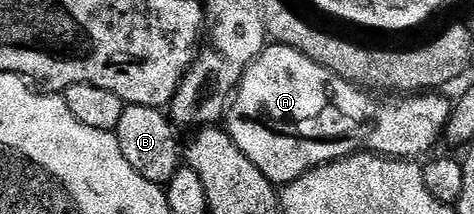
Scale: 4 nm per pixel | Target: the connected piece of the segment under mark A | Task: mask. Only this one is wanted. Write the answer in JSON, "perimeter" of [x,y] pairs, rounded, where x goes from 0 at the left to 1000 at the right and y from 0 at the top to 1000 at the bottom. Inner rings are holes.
{"perimeter":[[[565,206],[530,285],[525,318],[513,332],[513,364],[504,379],[504,411],[496,425],[485,500],[475,537],[475,603],[500,673],[500,692],[508,692],[508,710],[517,710],[517,729],[525,729],[525,748],[534,748],[534,766],[542,766],[546,799],[582,874],[595,879],[612,860],[618,841],[643,822],[643,804],[652,804],[660,785],[732,738],[741,720],[800,720],[806,738],[846,738],[852,748],[884,748],[890,743],[890,720],[903,715],[901,724],[907,724],[911,715],[907,701],[924,673],[926,645],[930,664],[930,650],[937,640],[943,565],[956,519],[954,463],[932,458],[926,439],[932,435],[884,430],[873,449],[825,449],[819,453],[825,458],[819,477],[806,477],[800,463],[806,453],[753,407],[741,383],[730,383],[726,364],[713,364],[703,336],[677,318],[677,299],[652,280],[652,262],[643,262],[608,215]]]}

